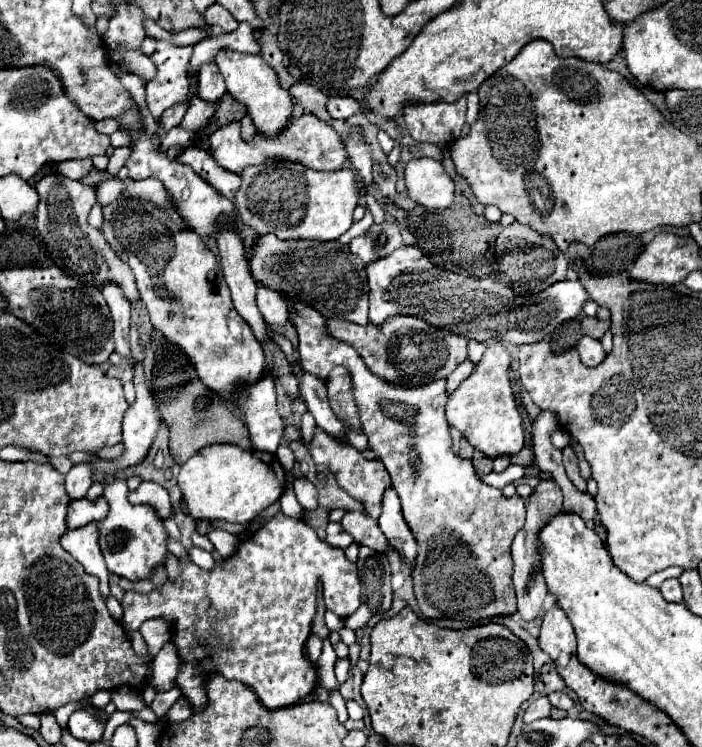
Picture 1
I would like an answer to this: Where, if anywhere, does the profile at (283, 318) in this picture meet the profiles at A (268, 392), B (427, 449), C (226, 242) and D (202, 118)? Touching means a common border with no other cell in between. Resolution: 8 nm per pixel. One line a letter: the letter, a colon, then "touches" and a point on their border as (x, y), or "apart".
A: apart
B: touches (290, 311)
C: touches (258, 309)
D: apart

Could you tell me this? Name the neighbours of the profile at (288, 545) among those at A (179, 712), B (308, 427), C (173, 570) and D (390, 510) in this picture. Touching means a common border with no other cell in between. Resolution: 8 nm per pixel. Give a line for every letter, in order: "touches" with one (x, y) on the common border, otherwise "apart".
A: touches (189, 702)
B: apart
C: touches (180, 574)
D: apart

